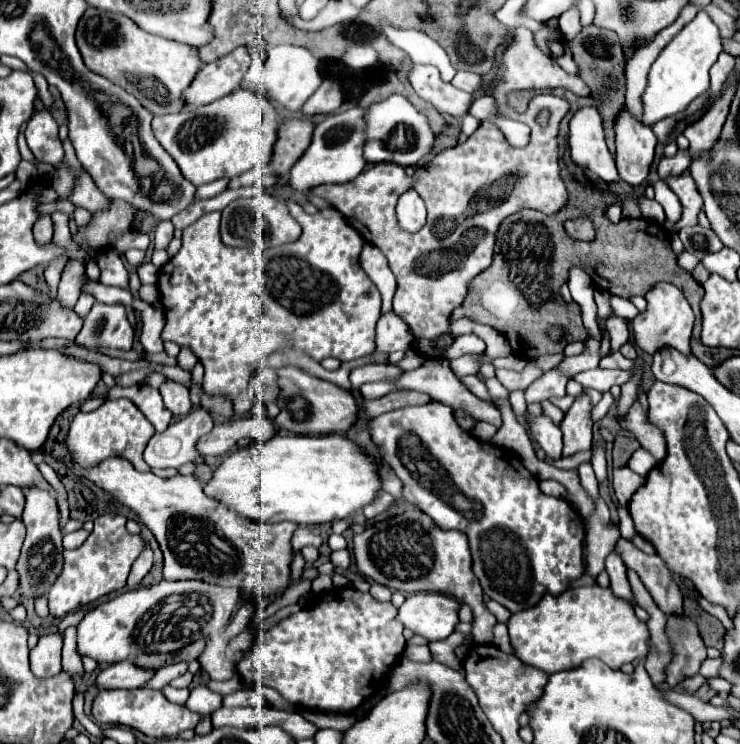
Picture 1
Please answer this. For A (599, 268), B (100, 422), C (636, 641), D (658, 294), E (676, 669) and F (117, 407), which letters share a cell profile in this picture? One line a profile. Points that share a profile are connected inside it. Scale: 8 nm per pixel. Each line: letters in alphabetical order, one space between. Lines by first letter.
A
B F
C
D
E

